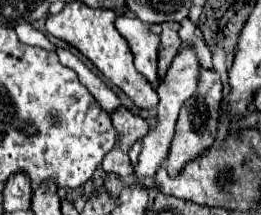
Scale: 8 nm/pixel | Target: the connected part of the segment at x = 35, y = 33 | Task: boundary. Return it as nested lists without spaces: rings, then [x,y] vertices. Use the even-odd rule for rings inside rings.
[[[20,23],[16,25],[16,33],[18,33],[18,39],[26,45],[36,45],[36,47],[42,47],[42,49],[56,49],[42,31],[34,29],[30,23]]]

